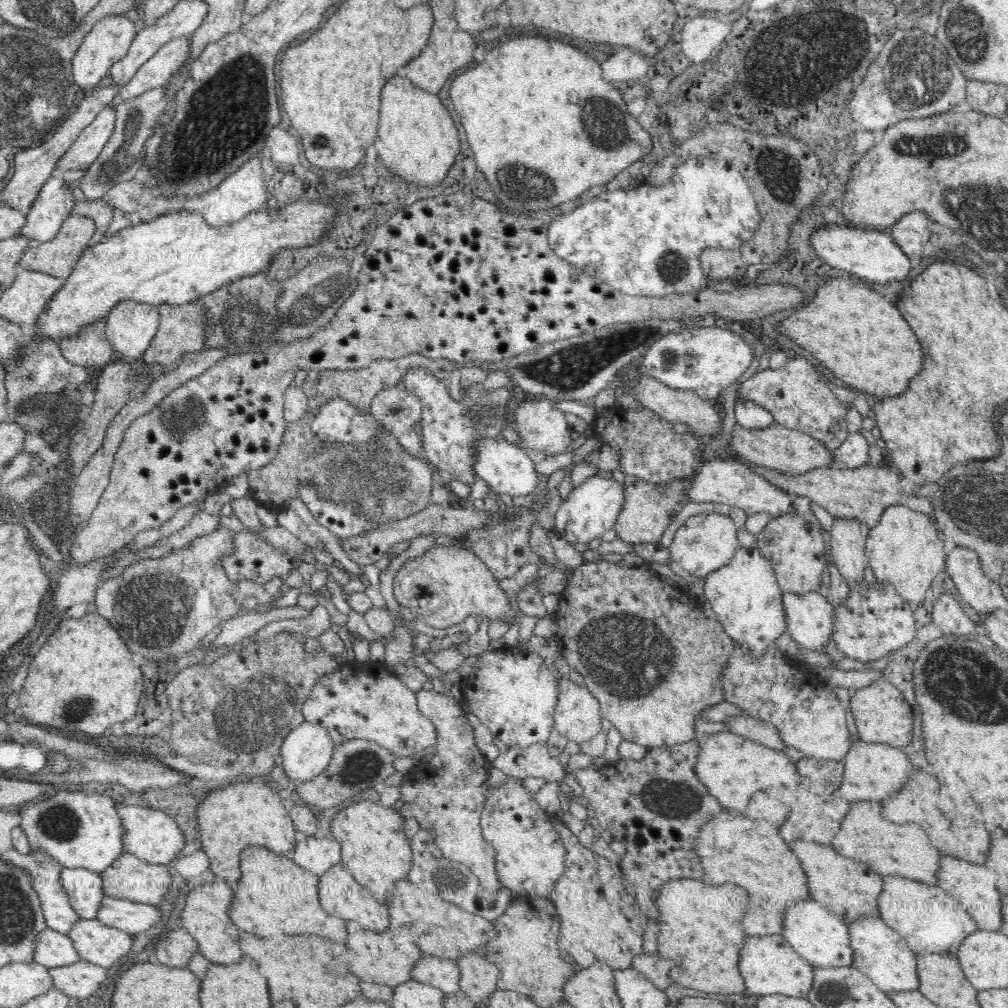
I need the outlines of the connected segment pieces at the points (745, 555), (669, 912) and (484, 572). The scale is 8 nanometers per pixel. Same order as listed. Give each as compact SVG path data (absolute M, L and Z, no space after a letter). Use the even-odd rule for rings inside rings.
M739 548L727 566L706 574L703 578L703 591L716 613L717 620L721 622L722 632L733 642L745 644L756 658L762 658L766 650L774 645L776 638L786 632L782 589L778 586L771 563L757 548Z
M680 878L672 879L668 881L660 888L657 889L654 895L655 904L658 906L660 916L658 921L660 923L660 933L658 936L658 951L657 955L669 964L669 972L671 974L672 980L678 985L685 986L690 989L700 990L705 993L709 993L712 997L718 998L728 998L728 994L746 994L746 986L744 978L741 976L738 967L738 956L745 944L746 932L740 928L740 918L744 918L744 910L747 906L744 906L744 900L746 900L746 891L734 883L722 883L722 884L706 884L704 880L701 879L690 879L690 878Z
M455 540L447 546L436 544L418 558L405 562L394 578L393 593L400 606L409 608L416 619L434 628L448 628L453 624L462 623L467 616L473 615L479 619L487 616L490 621L505 620L512 625L517 609L510 603L508 593L499 586L499 582L469 547L460 540Z

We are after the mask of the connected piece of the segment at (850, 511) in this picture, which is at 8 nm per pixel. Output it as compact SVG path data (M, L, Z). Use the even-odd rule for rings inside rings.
M747 463L747 467L764 477L773 486L793 497L808 497L811 502L823 504L833 517L855 518L869 528L878 524L880 516L888 506L908 506L912 510L923 511L933 520L932 502L928 498L918 498L915 493L906 494L901 489L901 475L888 464L877 468L827 468L808 470L804 474L788 474L776 469Z

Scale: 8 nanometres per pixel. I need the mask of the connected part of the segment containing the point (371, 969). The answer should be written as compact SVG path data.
M350 920L347 923L347 948L350 958L348 958L349 968L352 970L352 974L356 974L361 981L375 983L377 986L387 985L394 988L395 986L402 984L406 981L412 980L412 970L414 964L419 960L414 960L413 957L403 952L399 944L396 944L386 929L383 933L373 934L371 931L358 926L354 920Z

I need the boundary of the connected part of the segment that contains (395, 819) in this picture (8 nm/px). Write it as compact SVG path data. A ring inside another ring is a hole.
M359 801L344 807L333 816L331 837L341 846L341 863L354 880L370 891L378 903L387 905L395 893L394 884L404 880L413 866L411 840L404 831L405 817L394 806Z

